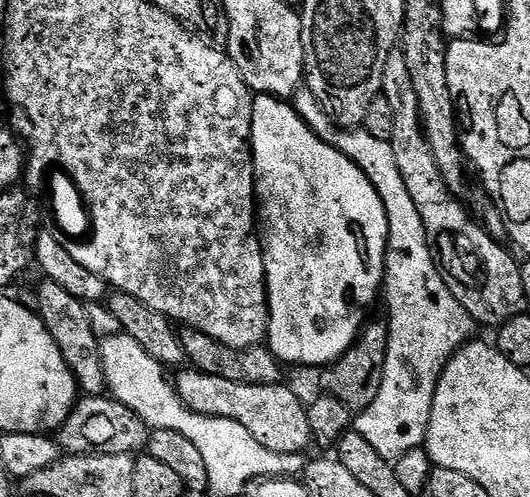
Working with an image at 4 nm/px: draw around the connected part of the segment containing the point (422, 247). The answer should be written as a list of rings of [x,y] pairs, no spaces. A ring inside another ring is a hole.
[[[305,86],[298,89],[292,103],[324,143],[339,148],[349,160],[360,166],[360,170],[364,170],[368,182],[376,186],[376,194],[380,194],[380,202],[384,202],[384,210],[388,214],[384,300],[386,296],[390,306],[390,334],[384,362],[384,382],[376,402],[353,417],[352,428],[364,434],[365,440],[385,460],[397,462],[404,454],[425,445],[438,384],[450,360],[465,344],[471,343],[473,336],[470,335],[476,331],[476,325],[468,310],[456,302],[442,277],[436,253],[430,247],[424,222],[408,194],[408,186],[404,186],[404,177],[396,166],[389,140],[372,138],[372,134],[364,130],[339,128],[330,121],[320,102]]]

